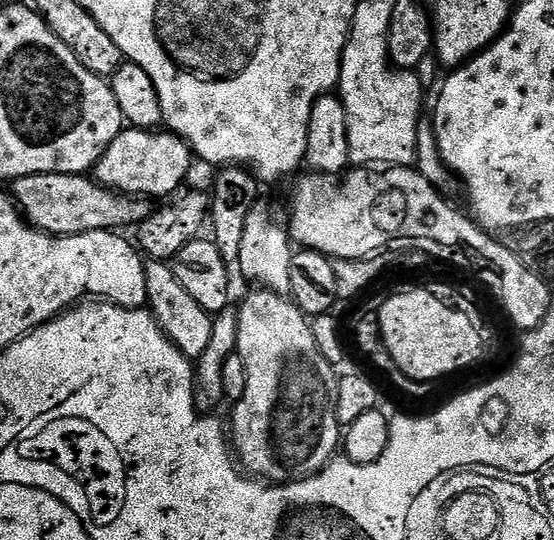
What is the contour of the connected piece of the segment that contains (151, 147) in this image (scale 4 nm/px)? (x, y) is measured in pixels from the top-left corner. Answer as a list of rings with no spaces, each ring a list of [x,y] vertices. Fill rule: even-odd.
[[[126,127],[116,139],[112,139],[108,151],[104,151],[92,173],[98,184],[116,193],[139,199],[169,198],[183,188],[182,180],[190,173],[190,161],[190,146],[175,133]]]

